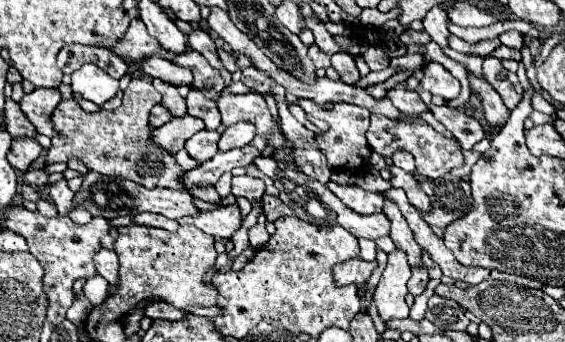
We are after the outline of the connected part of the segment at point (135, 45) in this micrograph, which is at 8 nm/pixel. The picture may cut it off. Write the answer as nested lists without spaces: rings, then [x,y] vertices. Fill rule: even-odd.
[[[133,19],[133,23],[127,29],[125,39],[121,41],[121,45],[115,47],[115,55],[121,55],[123,59],[129,59],[131,65],[141,63],[141,59],[147,59],[149,55],[157,53],[159,43],[157,39],[153,39],[147,31],[145,25],[141,23],[141,19]]]

